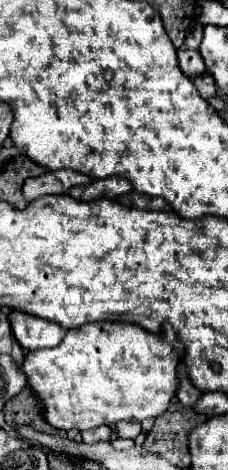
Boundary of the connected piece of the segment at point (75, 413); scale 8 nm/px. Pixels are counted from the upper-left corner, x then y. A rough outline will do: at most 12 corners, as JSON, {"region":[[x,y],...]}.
{"region":[[73,327],[21,371],[57,429],[159,417],[183,345]]}

